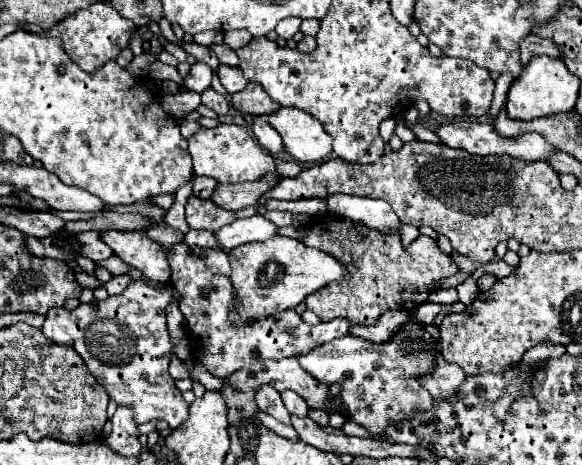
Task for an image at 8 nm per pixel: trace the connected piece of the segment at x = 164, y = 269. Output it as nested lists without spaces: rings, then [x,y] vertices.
[[[107,231],[101,239],[109,243],[113,253],[123,257],[123,261],[133,261],[133,267],[145,277],[159,283],[169,283],[171,269],[165,251],[159,243],[147,237],[147,231]]]

